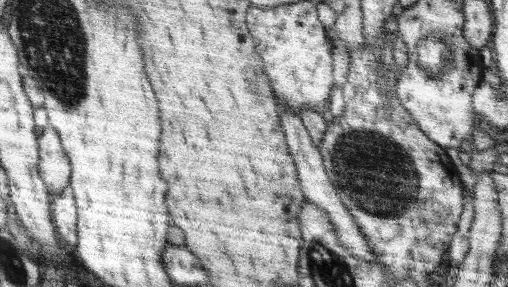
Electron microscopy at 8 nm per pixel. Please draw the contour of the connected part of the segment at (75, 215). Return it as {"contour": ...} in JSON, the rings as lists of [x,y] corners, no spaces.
{"contour":[[[69,185],[57,199],[53,199],[54,222],[58,232],[73,246],[77,247],[79,237],[79,212],[75,190]]]}

